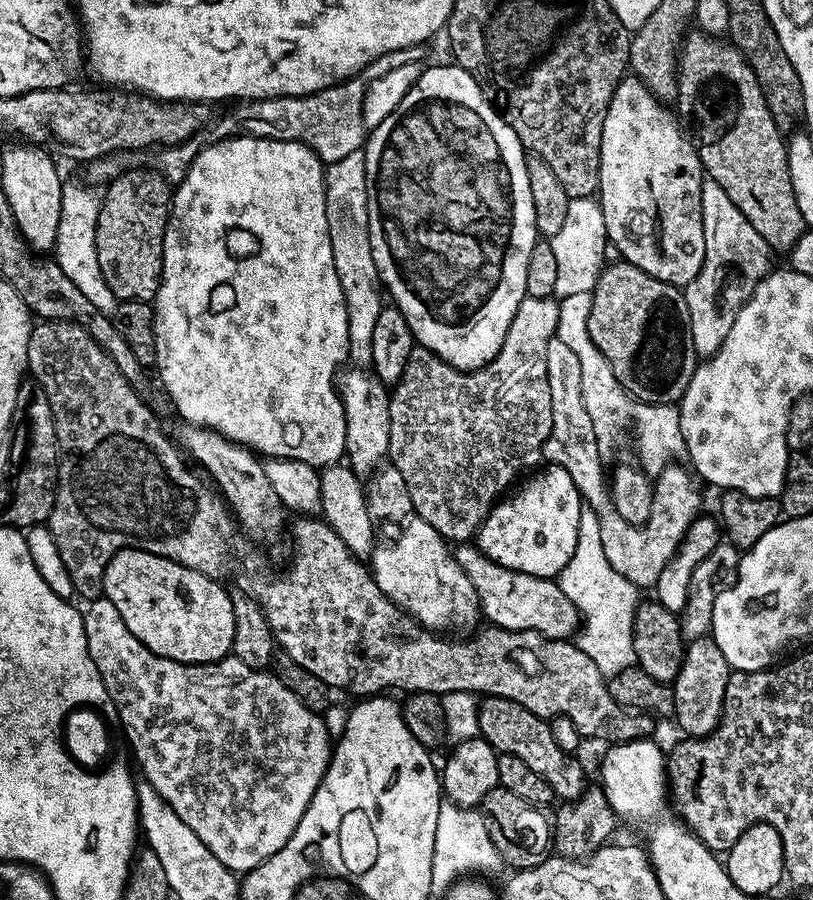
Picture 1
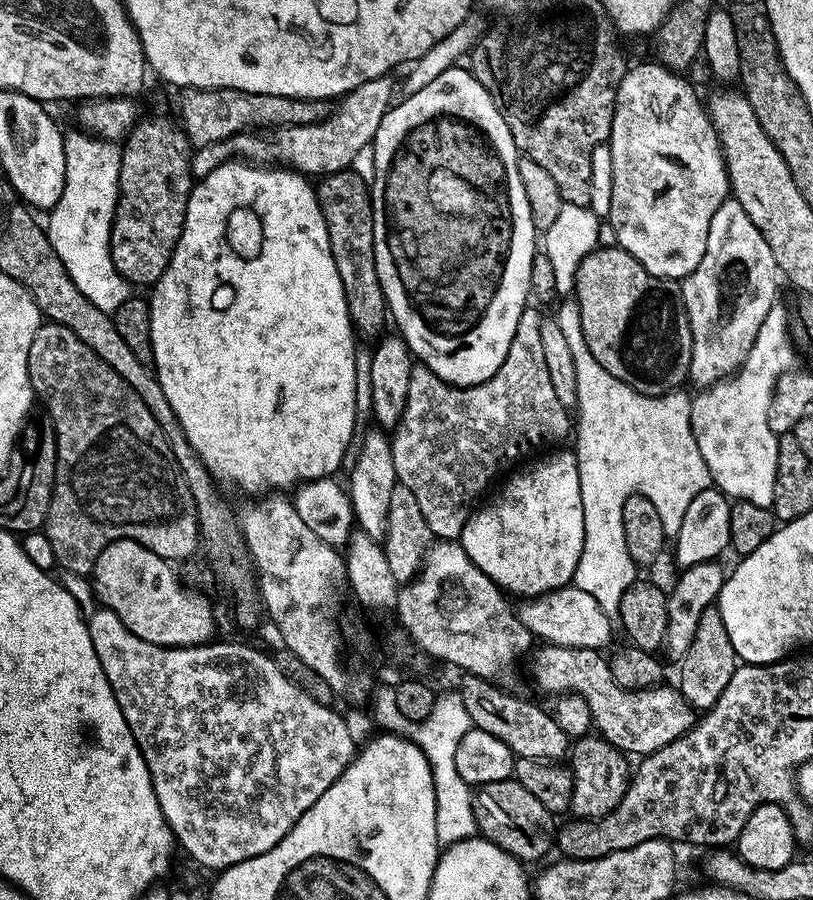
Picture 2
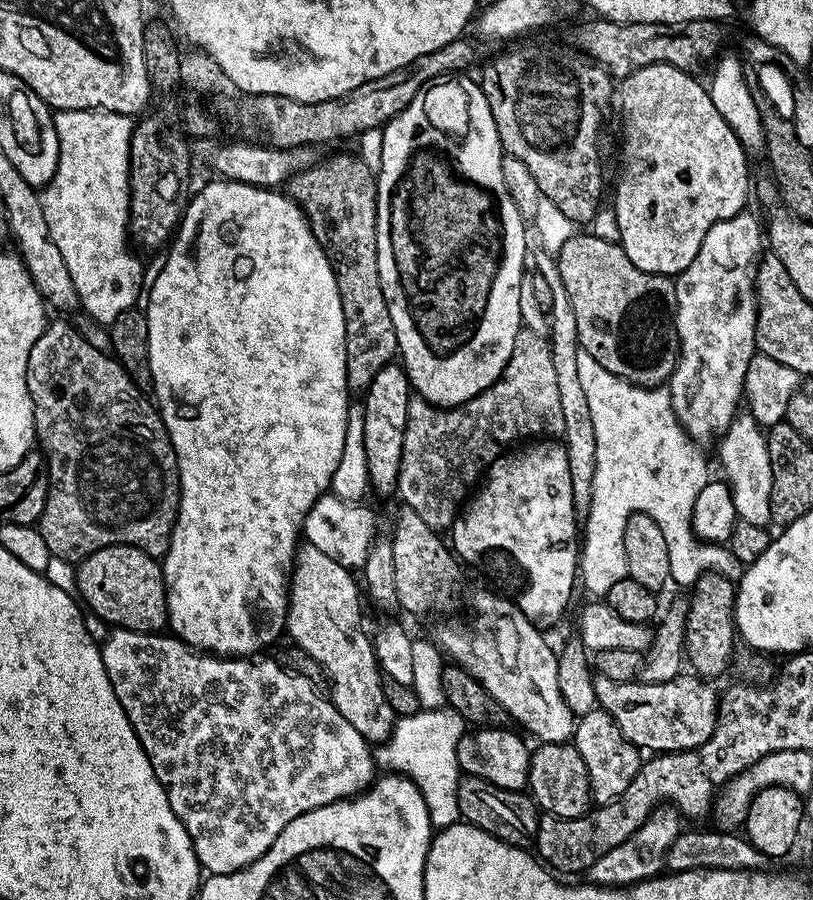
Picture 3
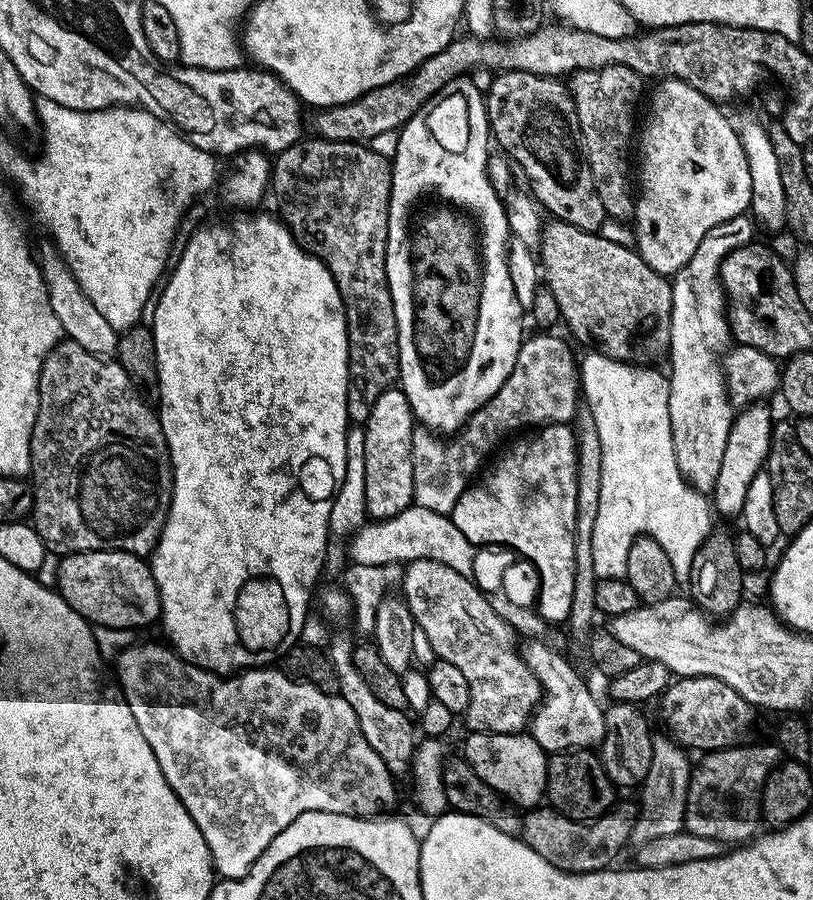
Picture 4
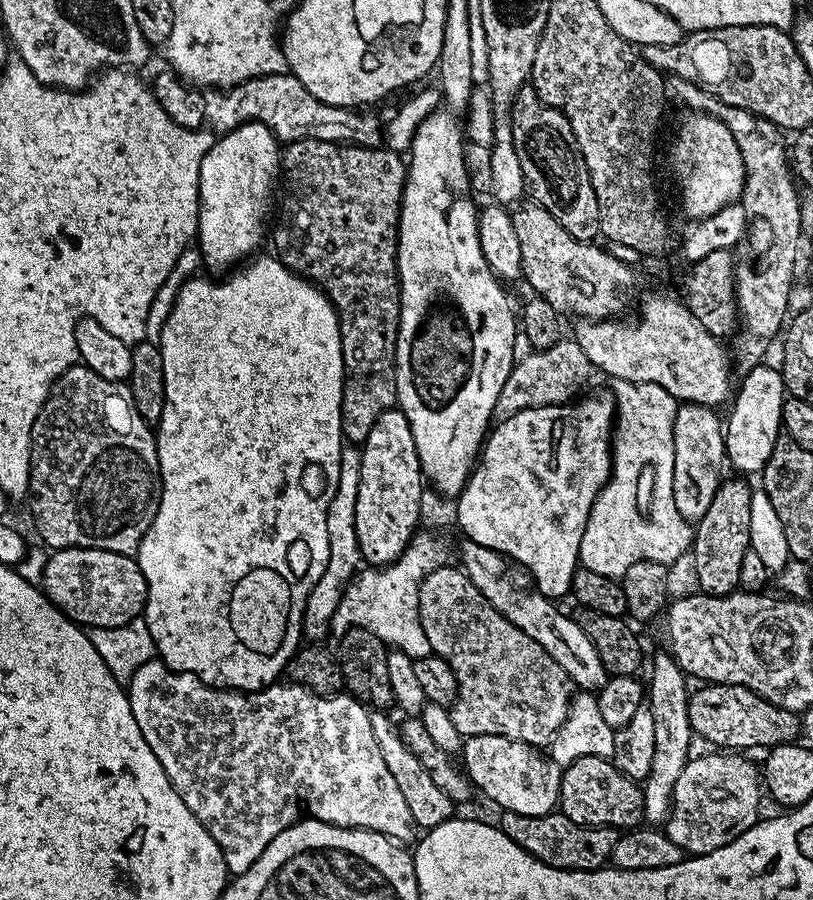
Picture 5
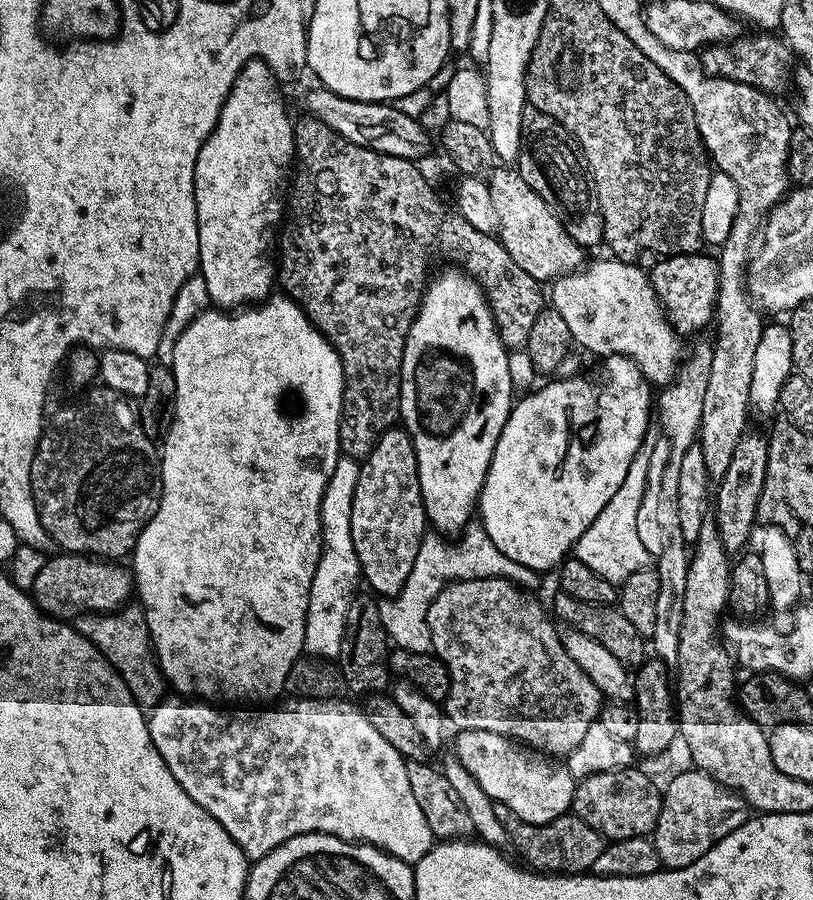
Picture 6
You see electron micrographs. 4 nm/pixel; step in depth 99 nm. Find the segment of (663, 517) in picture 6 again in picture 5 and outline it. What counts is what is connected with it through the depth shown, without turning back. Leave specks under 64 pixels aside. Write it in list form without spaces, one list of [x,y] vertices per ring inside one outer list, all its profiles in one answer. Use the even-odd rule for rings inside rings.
[[[661,650],[653,660],[651,657],[650,668],[651,664],[652,681],[649,679],[646,684],[646,703],[654,714],[654,748],[650,774],[643,780],[642,787],[645,821],[649,825],[660,826],[667,820],[668,811],[672,808],[672,795],[674,784],[678,782],[678,774],[682,774],[689,762],[694,733],[688,717],[689,677],[667,650]]]

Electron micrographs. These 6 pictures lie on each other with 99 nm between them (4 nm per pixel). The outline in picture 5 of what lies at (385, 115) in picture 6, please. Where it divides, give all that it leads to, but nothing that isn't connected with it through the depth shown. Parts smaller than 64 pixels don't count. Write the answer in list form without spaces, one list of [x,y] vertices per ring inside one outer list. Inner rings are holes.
[[[165,70],[152,82],[153,95],[172,121],[183,128],[200,130],[208,127],[223,134],[238,125],[261,123],[281,143],[298,140],[351,143],[357,147],[377,148],[384,140],[384,124],[368,110],[334,107],[310,94],[306,86],[289,72],[256,76],[232,89],[200,89],[186,85],[175,73]]]

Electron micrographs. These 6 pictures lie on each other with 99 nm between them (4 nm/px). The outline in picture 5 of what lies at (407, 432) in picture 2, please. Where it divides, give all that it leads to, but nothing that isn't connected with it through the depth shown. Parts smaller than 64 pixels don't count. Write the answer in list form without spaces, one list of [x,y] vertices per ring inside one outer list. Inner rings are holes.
[[[562,338],[554,346],[532,350],[527,354],[529,356],[521,355],[513,363],[512,373],[506,378],[506,386],[502,386],[502,394],[498,394],[496,412],[501,417],[513,416],[527,408],[569,403],[581,395],[580,387],[587,382],[588,375],[594,372],[594,365],[588,361],[582,346],[578,346],[574,338]]]

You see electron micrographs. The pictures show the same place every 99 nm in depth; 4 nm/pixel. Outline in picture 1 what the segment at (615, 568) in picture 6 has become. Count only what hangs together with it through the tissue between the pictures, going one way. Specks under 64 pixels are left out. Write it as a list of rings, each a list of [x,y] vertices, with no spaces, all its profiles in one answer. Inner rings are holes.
[[[592,293],[575,294],[558,300],[560,313],[555,339],[566,342],[582,369],[582,402],[586,402],[586,414],[590,414],[590,422],[596,431],[596,440],[601,449],[607,450],[612,439],[619,434],[620,428],[632,428],[636,431],[636,452],[641,468],[649,473],[658,474],[675,461],[676,456],[683,457],[684,439],[680,429],[680,410],[676,404],[644,404],[635,396],[629,396],[623,386],[614,378],[614,370],[610,370],[610,362],[602,358],[602,350],[594,346],[588,333],[588,319],[592,305]],[[590,510],[580,513],[576,549],[570,562],[566,562],[566,566],[560,571],[558,583],[562,594],[566,594],[566,598],[570,598],[570,602],[574,602],[574,606],[580,611],[582,627],[574,643],[582,650],[582,654],[586,654],[586,658],[590,658],[590,662],[594,662],[594,666],[598,666],[598,670],[606,678],[633,667],[636,655],[632,627],[636,607],[642,596],[635,584],[622,578],[622,574],[618,574],[618,570],[614,570],[610,562],[606,562],[598,518]]]

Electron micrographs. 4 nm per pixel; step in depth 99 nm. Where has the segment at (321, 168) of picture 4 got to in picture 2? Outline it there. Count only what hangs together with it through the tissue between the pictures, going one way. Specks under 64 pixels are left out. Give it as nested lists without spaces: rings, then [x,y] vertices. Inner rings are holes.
[[[345,170],[323,177],[315,185],[315,190],[322,218],[326,218],[330,250],[342,278],[342,290],[346,294],[352,327],[361,337],[379,337],[385,331],[384,323],[389,323],[390,313],[388,305],[384,303],[384,291],[378,282],[378,270],[374,262],[372,193],[369,185],[361,175]]]

